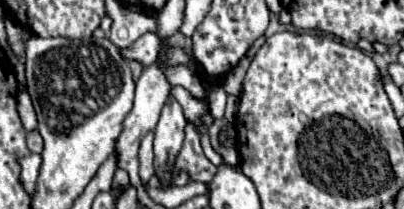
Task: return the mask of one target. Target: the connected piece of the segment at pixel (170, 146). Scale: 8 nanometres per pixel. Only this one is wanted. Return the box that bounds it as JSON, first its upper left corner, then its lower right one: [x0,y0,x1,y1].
[153,97,187,189]

